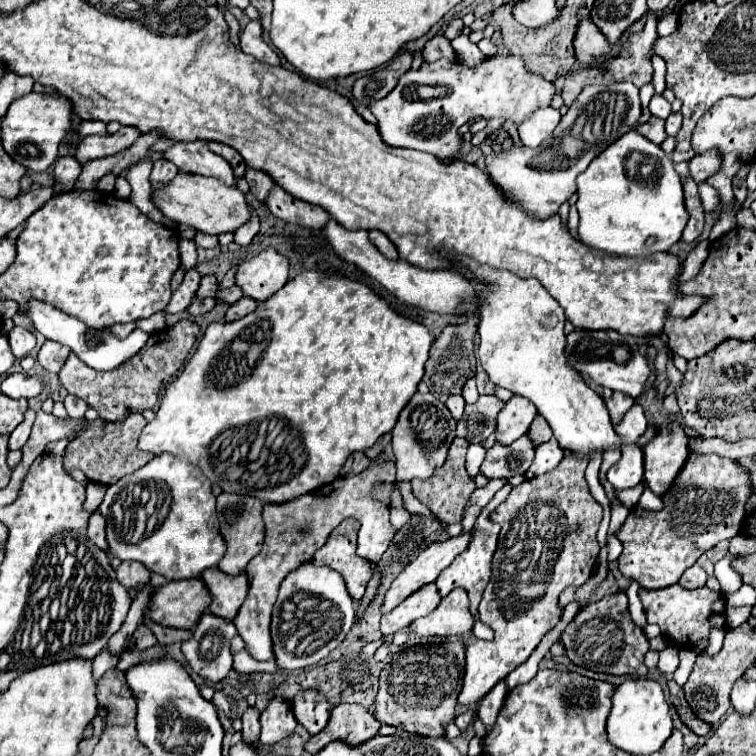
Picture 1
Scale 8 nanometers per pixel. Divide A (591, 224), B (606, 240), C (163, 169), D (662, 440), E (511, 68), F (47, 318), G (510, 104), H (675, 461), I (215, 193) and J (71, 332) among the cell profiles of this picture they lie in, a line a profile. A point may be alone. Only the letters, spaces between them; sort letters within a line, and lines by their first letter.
A B
C
D H
E G
F J
I

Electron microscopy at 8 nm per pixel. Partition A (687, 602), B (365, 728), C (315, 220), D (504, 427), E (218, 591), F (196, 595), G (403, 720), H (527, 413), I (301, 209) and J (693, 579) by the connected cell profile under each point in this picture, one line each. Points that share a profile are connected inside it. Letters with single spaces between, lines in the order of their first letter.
A
B
C I
D H
E
F
G
J

